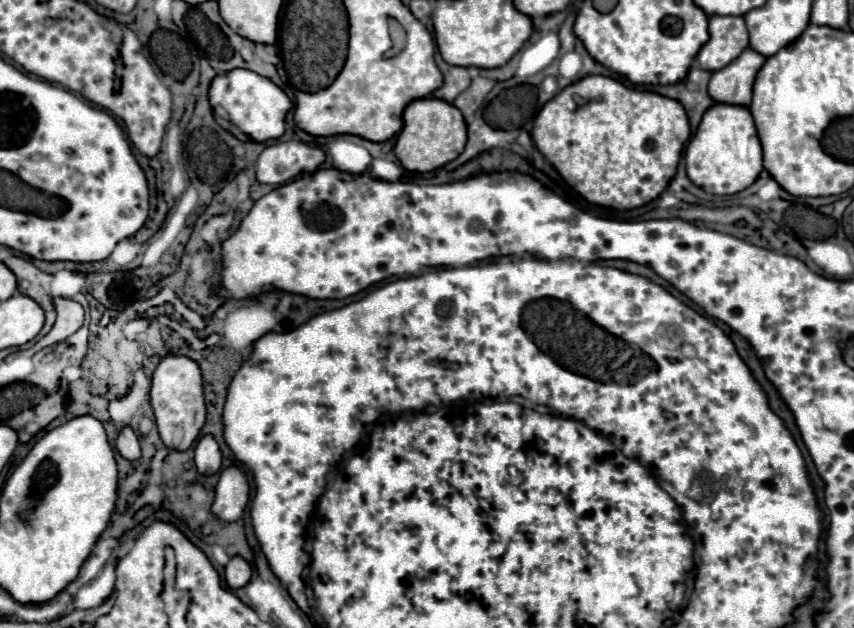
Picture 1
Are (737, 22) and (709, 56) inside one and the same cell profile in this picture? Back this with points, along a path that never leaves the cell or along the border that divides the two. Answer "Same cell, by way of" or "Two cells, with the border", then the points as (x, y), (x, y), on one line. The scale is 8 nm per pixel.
Same cell, by way of (728, 48), (721, 54)

